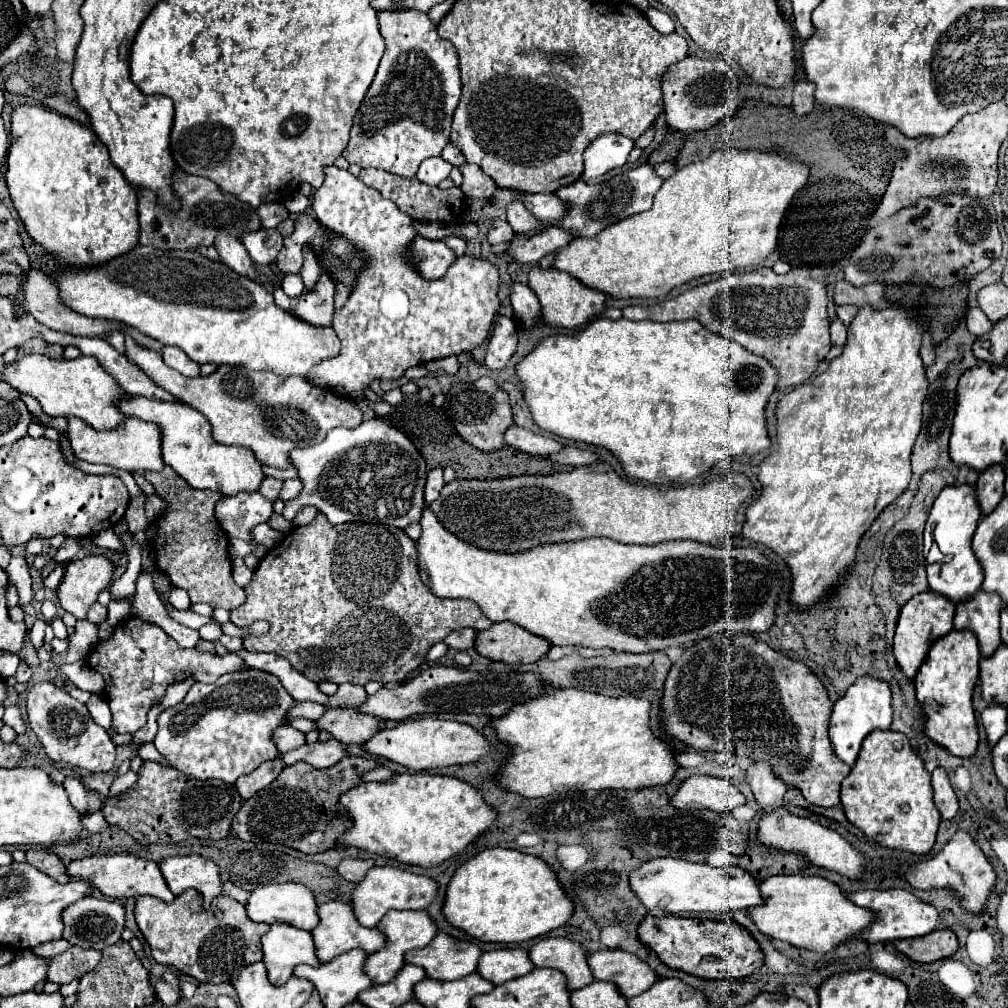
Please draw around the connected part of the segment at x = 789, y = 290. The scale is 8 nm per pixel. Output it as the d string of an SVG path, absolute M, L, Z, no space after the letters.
M761 267L749 273L729 273L723 279L709 281L699 287L691 287L675 299L659 301L655 305L629 305L623 308L623 317L631 321L683 321L697 319L711 333L719 333L741 347L747 347L749 353L755 353L775 365L779 373L777 391L785 391L789 387L803 385L815 365L829 353L831 337L829 337L829 319L827 319L827 291L825 291L825 269L791 269L787 275L777 275L773 269Z

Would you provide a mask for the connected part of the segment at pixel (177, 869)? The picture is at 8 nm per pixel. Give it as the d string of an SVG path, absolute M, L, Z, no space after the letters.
M199 855L167 857L159 861L159 867L173 895L181 895L185 889L197 889L203 895L205 907L209 907L223 893L219 867L211 859Z

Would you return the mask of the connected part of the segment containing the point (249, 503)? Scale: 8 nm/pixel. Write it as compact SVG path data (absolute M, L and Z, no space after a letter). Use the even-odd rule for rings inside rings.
M259 491L245 493L233 499L221 499L215 505L215 517L221 529L229 539L243 539L253 545L253 555L261 559L267 553L267 547L255 543L253 527L267 521L273 513L273 503L267 501Z

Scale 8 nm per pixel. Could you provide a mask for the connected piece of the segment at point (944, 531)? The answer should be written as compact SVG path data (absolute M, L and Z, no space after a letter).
M955 485L955 487L943 489L943 493L939 493L939 497L933 503L931 513L929 513L929 523L925 529L925 553L929 553L929 525L931 525L933 527L933 539L939 545L941 553L951 557L947 563L927 565L929 589L937 595L947 597L953 603L969 601L981 589L981 583L983 583L981 565L975 559L973 549L971 549L971 537L977 529L979 519L981 519L979 505L975 501L973 487L969 487L969 485Z

